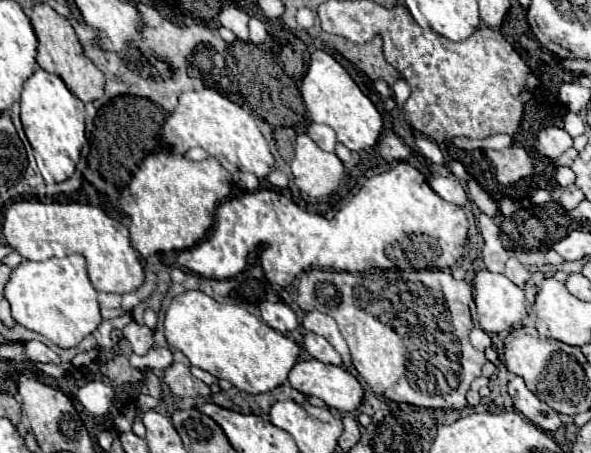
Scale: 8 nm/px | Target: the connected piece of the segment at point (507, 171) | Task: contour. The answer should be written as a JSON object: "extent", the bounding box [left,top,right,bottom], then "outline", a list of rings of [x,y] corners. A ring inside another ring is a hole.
{"extent":[484,144,534,186],"outline":[[[514,144],[500,152],[484,150],[484,158],[490,162],[492,172],[498,180],[498,184],[502,184],[502,186],[514,184],[516,180],[534,174],[532,160],[520,144]]]}

